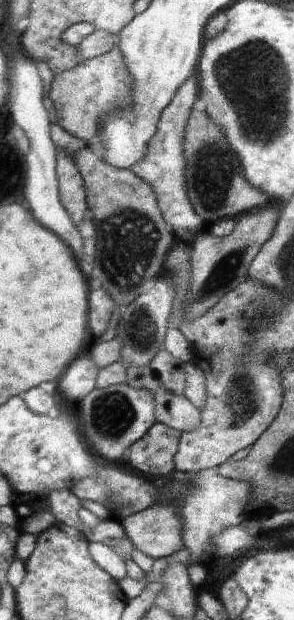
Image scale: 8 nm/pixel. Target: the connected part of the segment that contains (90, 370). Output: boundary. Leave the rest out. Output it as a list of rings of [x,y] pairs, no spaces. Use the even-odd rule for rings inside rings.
[[[84,354],[76,358],[72,366],[68,366],[66,374],[60,380],[60,390],[68,400],[81,402],[91,390],[96,389],[100,368],[92,360],[94,358],[90,354]]]

